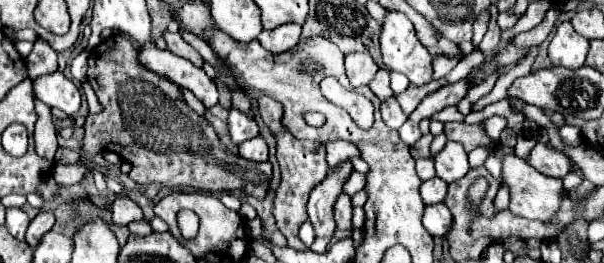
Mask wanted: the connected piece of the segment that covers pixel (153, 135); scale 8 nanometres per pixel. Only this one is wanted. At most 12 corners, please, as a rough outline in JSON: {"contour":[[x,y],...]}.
{"contour":[[115,34],[91,50],[85,152],[137,184],[267,196],[181,90]]}

